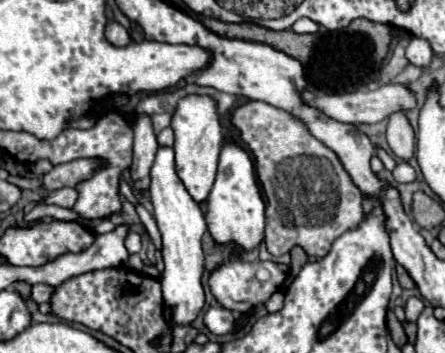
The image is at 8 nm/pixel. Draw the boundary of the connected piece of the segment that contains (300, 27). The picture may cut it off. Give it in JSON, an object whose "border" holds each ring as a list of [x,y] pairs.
{"border":[[[301,18],[292,26],[292,30],[298,34],[316,34],[319,26],[309,18]]]}

